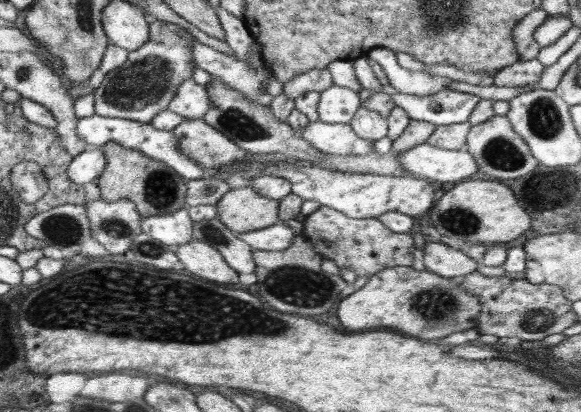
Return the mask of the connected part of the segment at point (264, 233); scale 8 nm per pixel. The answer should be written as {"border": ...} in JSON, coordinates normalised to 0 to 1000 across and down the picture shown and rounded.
{"border":[[[478,536],[468,549],[451,551],[444,558],[430,558],[408,568],[420,587],[432,597],[432,607],[482,609],[492,607],[508,575],[506,561],[491,546],[489,536]]]}

